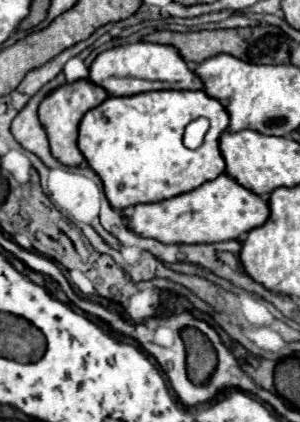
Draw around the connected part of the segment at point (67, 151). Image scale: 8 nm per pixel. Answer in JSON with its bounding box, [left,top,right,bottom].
[38,79,108,165]

